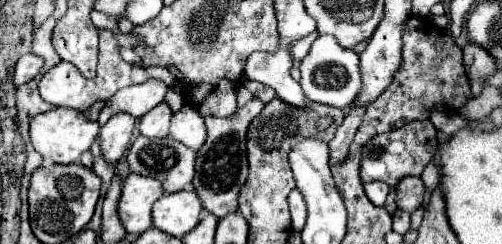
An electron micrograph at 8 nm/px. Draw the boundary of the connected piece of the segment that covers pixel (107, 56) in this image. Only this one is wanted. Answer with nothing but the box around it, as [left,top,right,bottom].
[38,29,176,111]

